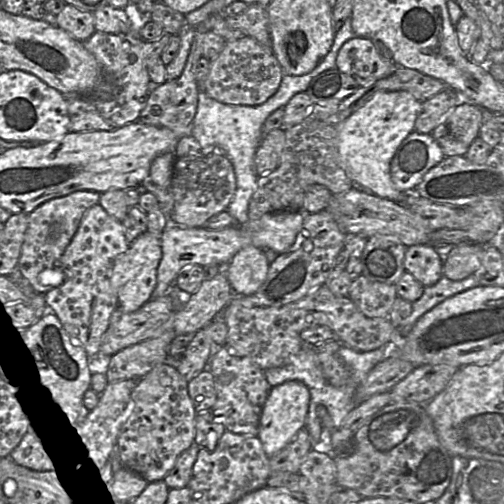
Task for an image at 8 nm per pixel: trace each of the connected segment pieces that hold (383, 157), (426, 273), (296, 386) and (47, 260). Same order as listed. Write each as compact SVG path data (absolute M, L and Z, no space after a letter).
M378 91L345 121L338 135L340 165L351 179L353 187L384 199L403 202L406 193L399 191L390 174L391 160L403 140L414 131L422 102L407 91Z
M413 245L406 249L404 267L424 287L434 285L443 276L443 262L436 247Z
M289 380L271 387L261 411L257 434L268 457L283 449L297 434L298 430L304 427L309 402L309 389L301 381Z
M78 191L69 195L54 198L46 201L35 208L30 214L28 214L28 225L25 232L25 237L21 246L20 256L17 263L17 273L22 278L26 279L33 287L34 291L38 294L44 295L52 288L41 282L41 276L43 280L46 276L53 276L56 279L56 270L61 267L61 256L64 253L66 247L75 235L81 219L85 212L99 203L100 194L94 191Z

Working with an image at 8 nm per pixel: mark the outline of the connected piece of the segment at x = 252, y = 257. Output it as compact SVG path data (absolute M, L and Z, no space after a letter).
M247 245L226 264L227 279L233 292L249 296L258 291L268 274L268 260L263 250Z

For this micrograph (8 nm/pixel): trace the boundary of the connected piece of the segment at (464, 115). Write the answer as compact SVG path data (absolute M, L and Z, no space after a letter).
M465 102L457 105L431 133L445 157L465 156L470 144L479 136L483 109Z

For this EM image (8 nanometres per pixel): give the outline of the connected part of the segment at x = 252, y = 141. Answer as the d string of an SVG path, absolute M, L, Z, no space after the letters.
M349 17L336 31L329 52L311 71L299 76L284 74L275 94L260 105L248 106L224 104L214 100L204 91L200 90L198 94L197 110L192 122L191 136L202 146L215 147L231 162L236 177L236 191L226 211L237 220L238 224L245 224L249 220L250 199L257 190L258 175L255 168L254 157L263 138L262 127L265 120L276 109L285 107L295 94L306 92L314 77L326 70L336 68L336 58L339 49L346 41L354 37L357 36L353 32Z

